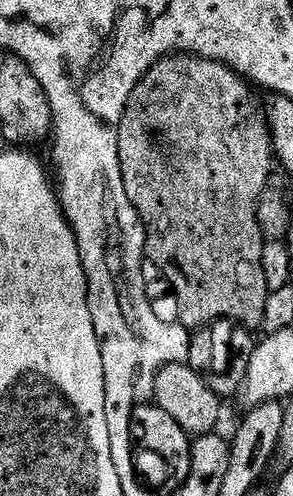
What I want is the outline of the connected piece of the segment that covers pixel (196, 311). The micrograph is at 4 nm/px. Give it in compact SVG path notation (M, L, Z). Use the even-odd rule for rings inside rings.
M178 53L170 55L164 59L159 60L156 65L150 69L149 72L144 75L139 81L139 85L135 85L135 89L131 93L131 97L127 101L127 109L123 113L123 121L117 128L119 129L119 165L121 166L121 172L123 173L123 185L127 189L127 197L131 201L131 205L135 205L135 209L139 213L141 223L145 227L145 254L148 262L154 263L159 270L165 274L167 282L173 286L173 295L177 298L177 315L179 318L180 326L187 327L190 329L200 329L214 323L220 319L230 319L233 323L242 323L245 327L250 329L257 329L262 326L265 322L265 310L267 309L267 297L269 296L269 290L267 289L267 277L263 277L263 249L267 242L264 235L261 233L261 226L257 220L257 210L259 209L259 201L263 197L265 188L270 186L271 179L269 174L272 173L273 167L275 168L275 156L273 154L273 137L269 130L269 120L265 118L265 113L262 104L257 104L258 92L254 90L248 79L244 75L237 74L233 68L228 67L226 63L219 63L216 59L200 59L198 55L186 55L184 53Z

